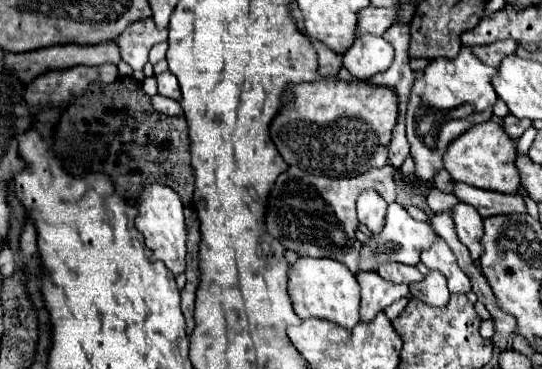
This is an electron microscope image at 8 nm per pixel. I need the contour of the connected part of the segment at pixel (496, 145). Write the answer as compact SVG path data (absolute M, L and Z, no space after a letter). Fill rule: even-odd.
M489 119L485 123L473 125L473 129L469 129L467 133L449 143L443 155L443 167L455 181L499 193L517 193L519 171L515 159L517 159L515 141L501 129L501 125Z

